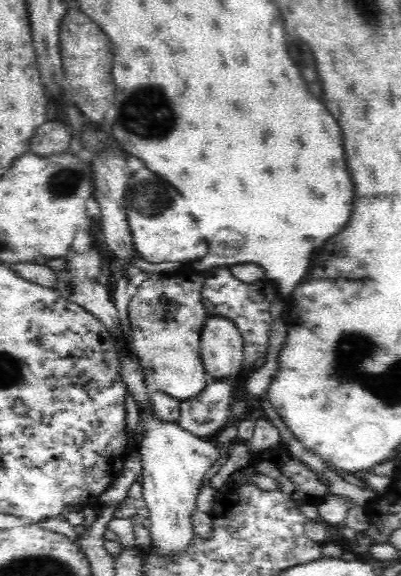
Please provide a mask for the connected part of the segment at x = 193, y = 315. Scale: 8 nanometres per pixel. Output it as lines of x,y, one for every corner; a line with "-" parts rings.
153,274
131,291
132,298
128,303
131,344
139,358
142,376
150,394
154,391
163,391
171,397
187,400
203,392
209,383
208,373
205,371
200,355
201,329
208,319
201,299
202,287
203,280
198,277

